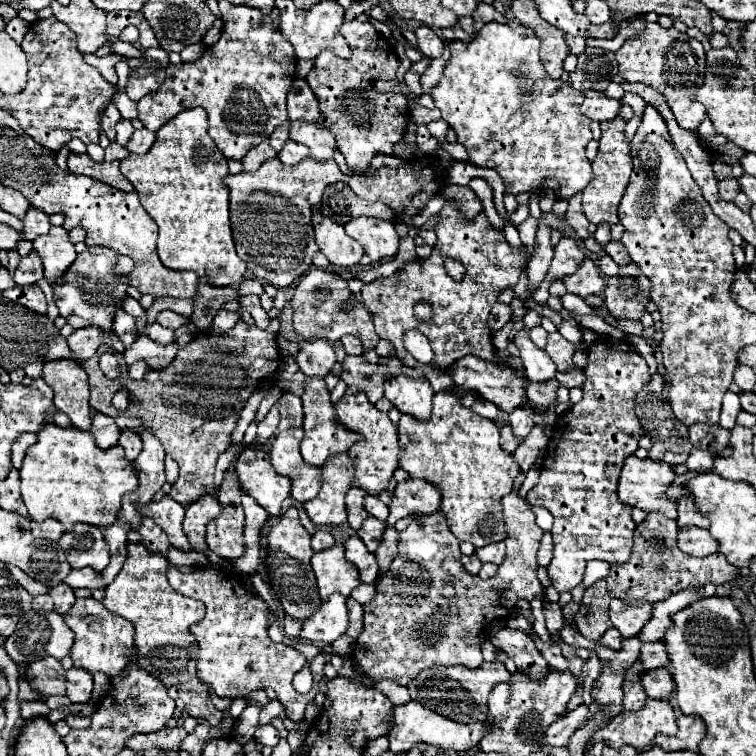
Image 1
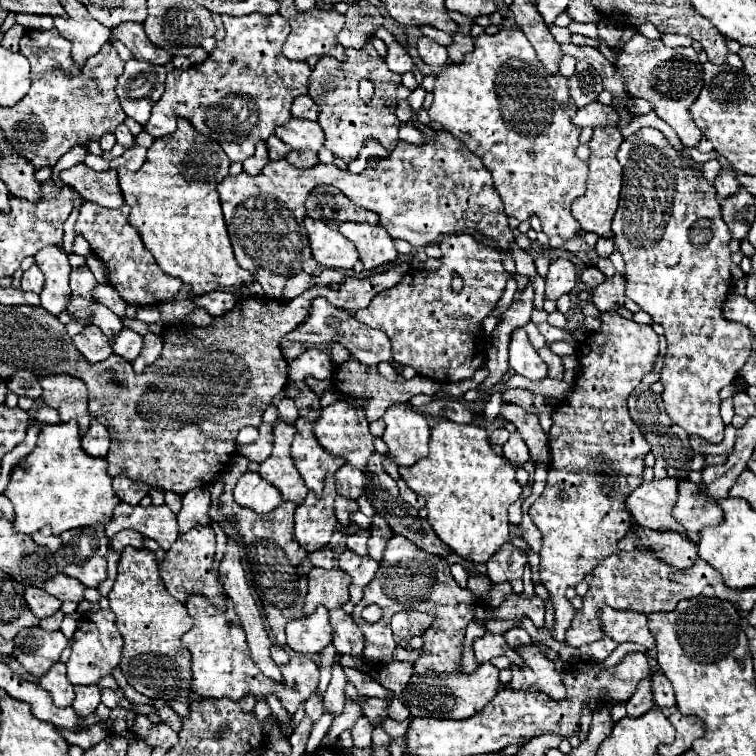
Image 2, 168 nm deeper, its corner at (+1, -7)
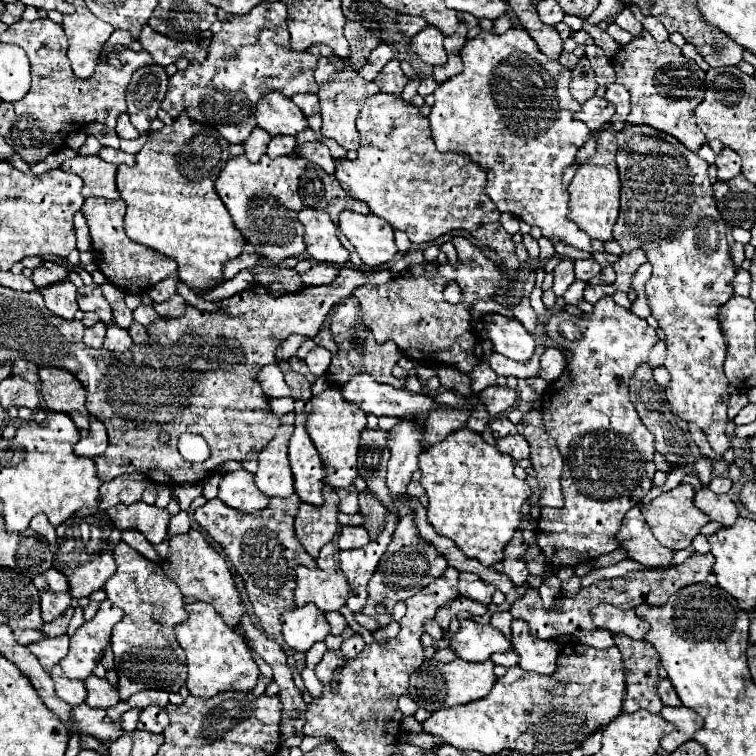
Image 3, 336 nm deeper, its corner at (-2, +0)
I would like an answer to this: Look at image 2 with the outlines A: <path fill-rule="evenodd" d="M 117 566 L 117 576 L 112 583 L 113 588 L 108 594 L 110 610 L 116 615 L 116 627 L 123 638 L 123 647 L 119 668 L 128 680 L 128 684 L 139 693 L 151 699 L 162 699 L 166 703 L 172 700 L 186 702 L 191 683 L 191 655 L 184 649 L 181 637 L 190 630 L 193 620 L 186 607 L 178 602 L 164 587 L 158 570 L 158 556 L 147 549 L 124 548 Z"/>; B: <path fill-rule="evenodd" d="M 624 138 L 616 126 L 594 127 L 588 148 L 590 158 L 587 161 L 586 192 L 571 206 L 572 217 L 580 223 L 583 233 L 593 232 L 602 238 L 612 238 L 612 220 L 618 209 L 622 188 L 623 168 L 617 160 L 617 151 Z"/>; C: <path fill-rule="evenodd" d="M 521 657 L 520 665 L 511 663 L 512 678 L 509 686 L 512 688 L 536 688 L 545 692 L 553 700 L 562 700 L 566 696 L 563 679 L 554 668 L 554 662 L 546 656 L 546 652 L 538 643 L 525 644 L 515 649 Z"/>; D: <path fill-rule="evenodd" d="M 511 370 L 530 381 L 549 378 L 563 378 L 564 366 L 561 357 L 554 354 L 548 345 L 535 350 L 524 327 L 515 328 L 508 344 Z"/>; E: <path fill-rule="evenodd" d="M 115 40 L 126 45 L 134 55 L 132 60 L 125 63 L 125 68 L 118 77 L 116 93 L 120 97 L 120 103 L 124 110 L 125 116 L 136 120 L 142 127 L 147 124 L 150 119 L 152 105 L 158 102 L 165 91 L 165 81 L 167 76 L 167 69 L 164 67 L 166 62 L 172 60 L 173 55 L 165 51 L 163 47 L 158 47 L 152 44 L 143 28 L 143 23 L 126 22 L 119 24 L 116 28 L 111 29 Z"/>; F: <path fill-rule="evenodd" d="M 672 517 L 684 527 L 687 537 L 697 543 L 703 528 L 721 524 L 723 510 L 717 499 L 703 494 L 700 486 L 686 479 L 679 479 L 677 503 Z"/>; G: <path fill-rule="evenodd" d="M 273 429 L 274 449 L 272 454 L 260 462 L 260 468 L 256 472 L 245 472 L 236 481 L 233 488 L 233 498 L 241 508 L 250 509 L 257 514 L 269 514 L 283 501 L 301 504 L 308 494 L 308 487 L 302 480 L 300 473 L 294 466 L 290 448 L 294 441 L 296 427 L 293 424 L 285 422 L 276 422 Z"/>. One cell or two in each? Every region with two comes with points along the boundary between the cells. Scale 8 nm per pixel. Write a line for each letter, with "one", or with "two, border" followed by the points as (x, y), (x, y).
A: one
B: one
C: one
D: two, border (538, 351), (537, 354), (546, 366), (547, 376)
E: two, border (133, 59), (137, 58), (163, 66)
F: one
G: two, border (257, 473), (279, 492), (283, 500)

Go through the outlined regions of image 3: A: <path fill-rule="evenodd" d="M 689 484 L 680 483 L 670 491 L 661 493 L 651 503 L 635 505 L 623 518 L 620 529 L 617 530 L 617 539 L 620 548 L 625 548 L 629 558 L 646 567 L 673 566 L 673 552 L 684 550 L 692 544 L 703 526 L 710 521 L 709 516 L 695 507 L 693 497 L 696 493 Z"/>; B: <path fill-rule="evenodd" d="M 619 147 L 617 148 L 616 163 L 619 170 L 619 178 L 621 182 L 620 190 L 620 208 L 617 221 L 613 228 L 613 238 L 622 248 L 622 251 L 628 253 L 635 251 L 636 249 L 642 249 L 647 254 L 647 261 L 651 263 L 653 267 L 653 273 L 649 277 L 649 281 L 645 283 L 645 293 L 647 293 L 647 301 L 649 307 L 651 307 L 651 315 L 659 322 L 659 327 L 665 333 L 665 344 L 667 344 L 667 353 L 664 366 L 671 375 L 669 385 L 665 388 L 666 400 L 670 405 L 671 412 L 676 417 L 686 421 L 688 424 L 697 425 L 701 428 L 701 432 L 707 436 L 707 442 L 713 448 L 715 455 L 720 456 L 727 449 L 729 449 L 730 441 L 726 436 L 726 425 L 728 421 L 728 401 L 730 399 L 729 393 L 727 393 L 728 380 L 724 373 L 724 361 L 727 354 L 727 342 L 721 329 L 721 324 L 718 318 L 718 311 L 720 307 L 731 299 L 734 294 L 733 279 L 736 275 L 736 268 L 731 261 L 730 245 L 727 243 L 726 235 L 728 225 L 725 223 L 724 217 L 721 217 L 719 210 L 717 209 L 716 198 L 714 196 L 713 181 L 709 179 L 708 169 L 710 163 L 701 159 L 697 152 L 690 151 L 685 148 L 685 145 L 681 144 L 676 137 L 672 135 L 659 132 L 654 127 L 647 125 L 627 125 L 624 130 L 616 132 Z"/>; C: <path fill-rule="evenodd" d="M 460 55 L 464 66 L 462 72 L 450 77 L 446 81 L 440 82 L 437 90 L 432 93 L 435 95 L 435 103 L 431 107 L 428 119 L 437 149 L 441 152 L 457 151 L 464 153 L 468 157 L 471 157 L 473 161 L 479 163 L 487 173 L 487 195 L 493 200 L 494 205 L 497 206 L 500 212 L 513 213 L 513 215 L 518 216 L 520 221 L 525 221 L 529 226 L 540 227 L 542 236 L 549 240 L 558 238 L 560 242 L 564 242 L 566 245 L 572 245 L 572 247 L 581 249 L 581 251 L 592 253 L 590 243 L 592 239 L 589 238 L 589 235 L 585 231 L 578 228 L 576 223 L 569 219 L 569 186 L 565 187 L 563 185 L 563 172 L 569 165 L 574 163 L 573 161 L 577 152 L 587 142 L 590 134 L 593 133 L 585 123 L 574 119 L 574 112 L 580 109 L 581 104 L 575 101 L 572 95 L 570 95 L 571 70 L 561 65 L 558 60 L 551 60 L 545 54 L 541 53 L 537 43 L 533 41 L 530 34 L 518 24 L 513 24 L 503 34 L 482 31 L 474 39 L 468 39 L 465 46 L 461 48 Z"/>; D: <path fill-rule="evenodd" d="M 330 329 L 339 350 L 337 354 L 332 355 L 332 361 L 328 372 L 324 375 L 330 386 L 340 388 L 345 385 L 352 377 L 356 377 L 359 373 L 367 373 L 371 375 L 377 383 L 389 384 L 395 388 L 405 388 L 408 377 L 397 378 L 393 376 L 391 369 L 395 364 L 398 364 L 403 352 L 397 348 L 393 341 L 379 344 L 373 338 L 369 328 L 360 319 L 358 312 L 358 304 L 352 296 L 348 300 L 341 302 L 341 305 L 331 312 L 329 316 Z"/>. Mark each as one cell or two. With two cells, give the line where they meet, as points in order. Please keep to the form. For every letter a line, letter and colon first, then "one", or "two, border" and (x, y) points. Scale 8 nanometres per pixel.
A: two, border (641, 509), (640, 512), (650, 532), (662, 544), (667, 545), (674, 551)
B: one
C: one
D: one

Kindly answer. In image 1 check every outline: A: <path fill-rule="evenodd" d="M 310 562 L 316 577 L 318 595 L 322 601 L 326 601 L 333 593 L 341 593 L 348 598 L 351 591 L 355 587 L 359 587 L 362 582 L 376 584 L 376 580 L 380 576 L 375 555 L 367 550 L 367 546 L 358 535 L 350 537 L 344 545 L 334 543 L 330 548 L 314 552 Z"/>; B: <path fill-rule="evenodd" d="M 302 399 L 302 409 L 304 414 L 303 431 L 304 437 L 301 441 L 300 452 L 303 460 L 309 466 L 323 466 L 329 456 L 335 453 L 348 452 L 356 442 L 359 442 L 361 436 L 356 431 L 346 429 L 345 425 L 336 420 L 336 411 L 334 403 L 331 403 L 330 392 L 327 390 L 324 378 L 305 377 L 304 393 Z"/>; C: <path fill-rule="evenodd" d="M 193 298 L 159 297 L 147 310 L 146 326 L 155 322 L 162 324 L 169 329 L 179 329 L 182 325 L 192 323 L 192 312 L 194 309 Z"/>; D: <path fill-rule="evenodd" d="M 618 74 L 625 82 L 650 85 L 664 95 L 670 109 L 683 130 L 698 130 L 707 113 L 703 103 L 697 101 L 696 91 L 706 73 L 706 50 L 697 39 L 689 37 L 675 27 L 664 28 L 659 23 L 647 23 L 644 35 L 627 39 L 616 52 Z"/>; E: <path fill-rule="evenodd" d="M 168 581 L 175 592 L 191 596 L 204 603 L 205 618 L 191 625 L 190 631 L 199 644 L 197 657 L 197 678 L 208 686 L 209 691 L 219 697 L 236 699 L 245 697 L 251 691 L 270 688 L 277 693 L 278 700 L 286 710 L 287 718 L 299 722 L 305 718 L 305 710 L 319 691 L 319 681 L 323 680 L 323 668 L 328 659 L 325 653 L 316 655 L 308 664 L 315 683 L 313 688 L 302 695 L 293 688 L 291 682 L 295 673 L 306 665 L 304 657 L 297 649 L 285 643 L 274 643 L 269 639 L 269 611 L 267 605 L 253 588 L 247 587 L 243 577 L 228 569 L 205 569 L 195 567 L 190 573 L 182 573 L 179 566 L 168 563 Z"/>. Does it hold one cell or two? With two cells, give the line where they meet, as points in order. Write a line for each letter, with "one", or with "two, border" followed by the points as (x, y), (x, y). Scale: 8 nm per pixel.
A: two, border (345, 544), (345, 557), (354, 565), (362, 581)
B: one
C: two, border (191, 317), (174, 310), (164, 309), (156, 316), (155, 319), (157, 321)
D: one
E: one

